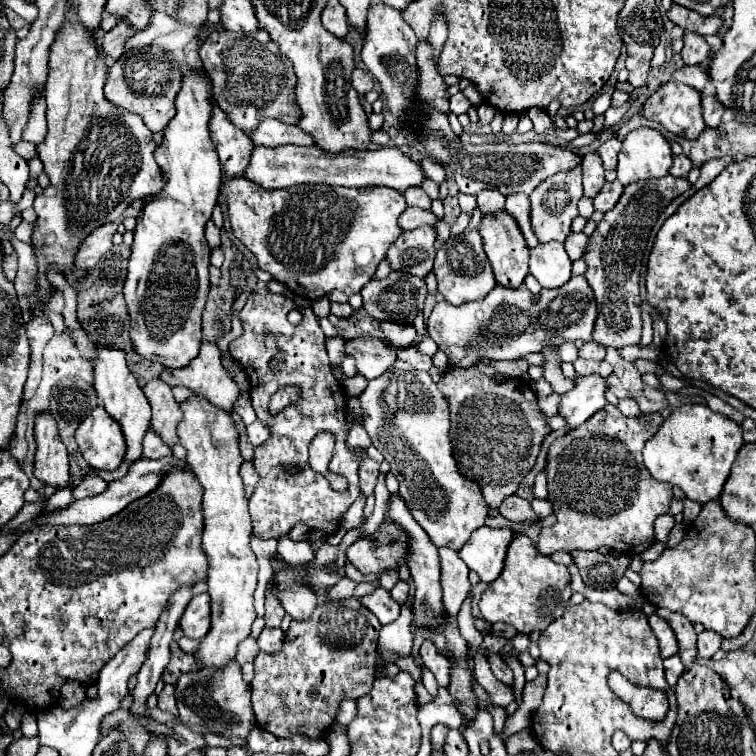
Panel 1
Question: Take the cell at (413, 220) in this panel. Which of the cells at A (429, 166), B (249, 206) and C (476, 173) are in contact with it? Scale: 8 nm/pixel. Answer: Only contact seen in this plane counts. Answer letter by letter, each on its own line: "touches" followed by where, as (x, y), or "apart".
A: apart
B: touches (397, 219)
C: apart

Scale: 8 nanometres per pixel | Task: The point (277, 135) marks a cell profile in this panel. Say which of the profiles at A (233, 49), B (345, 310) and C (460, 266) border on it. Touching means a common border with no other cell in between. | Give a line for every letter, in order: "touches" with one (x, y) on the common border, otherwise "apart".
A: touches (261, 122)
B: apart
C: apart

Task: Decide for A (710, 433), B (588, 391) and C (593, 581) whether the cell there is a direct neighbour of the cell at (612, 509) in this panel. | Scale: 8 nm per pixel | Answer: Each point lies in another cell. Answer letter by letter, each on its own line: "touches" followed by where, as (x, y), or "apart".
A: touches (645, 464)
B: touches (589, 418)
C: touches (583, 550)

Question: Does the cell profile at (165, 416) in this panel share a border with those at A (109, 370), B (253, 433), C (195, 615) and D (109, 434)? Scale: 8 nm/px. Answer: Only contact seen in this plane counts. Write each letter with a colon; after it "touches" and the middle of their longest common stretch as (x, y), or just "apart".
A: touches (149, 405)
B: apart
C: apart
D: apart

